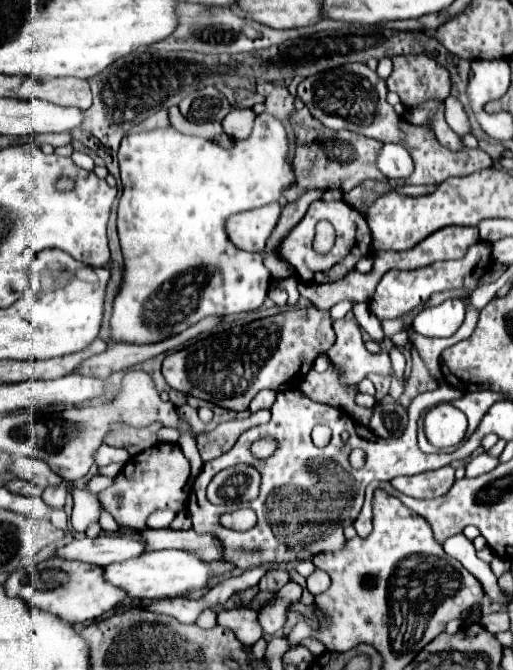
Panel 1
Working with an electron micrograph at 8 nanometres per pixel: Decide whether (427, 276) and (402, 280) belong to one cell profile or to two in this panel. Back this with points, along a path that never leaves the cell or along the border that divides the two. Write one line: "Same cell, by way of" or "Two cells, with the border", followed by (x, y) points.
Same cell, by way of (421, 274)

